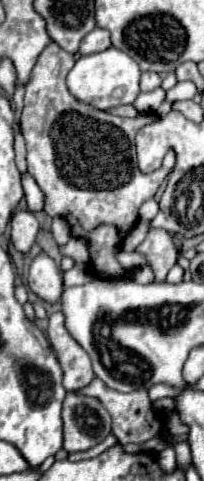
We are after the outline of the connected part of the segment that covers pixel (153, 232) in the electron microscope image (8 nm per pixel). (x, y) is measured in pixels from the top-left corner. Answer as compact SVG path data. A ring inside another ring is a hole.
M151 228L136 252L146 258L146 264L154 272L154 282L166 282L166 274L178 258L172 236L164 229Z

